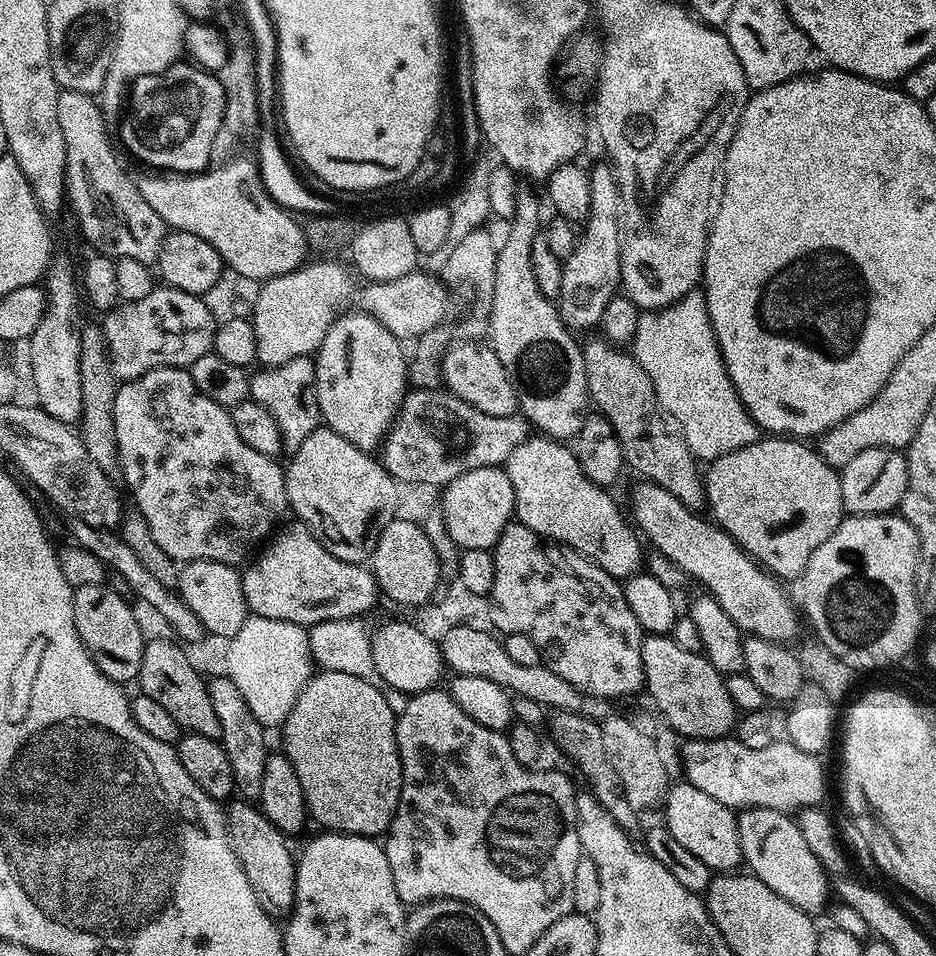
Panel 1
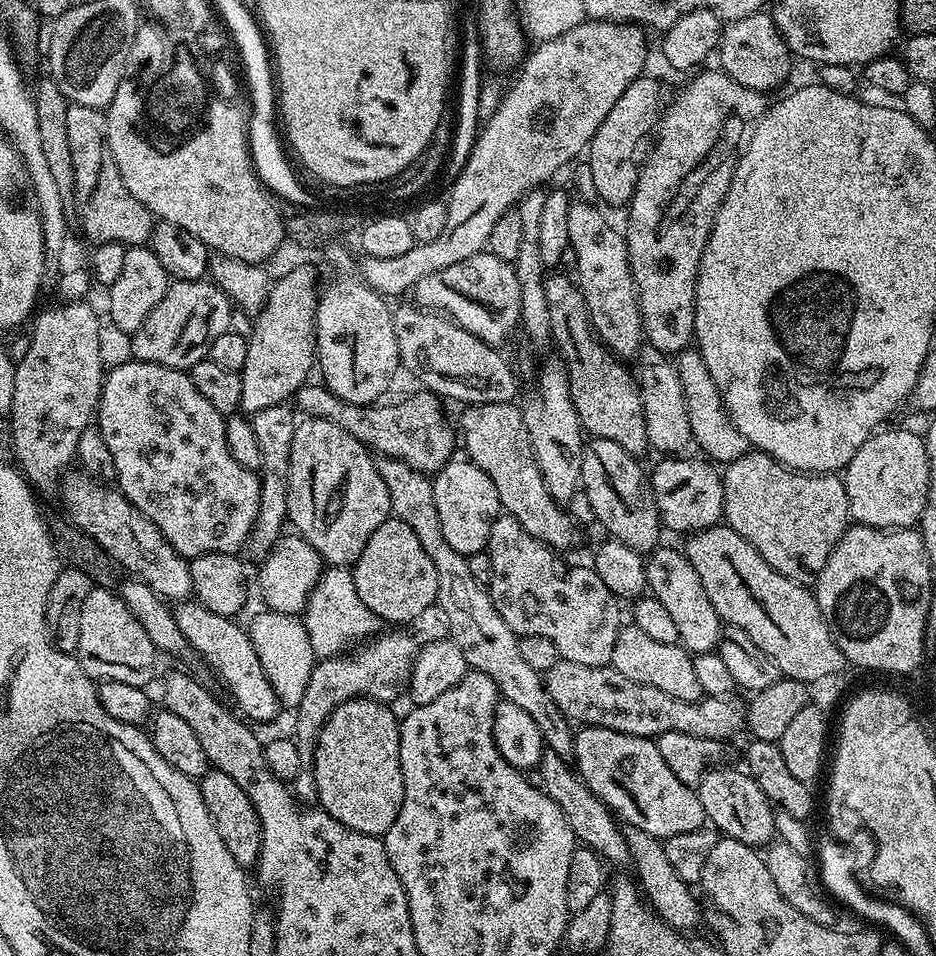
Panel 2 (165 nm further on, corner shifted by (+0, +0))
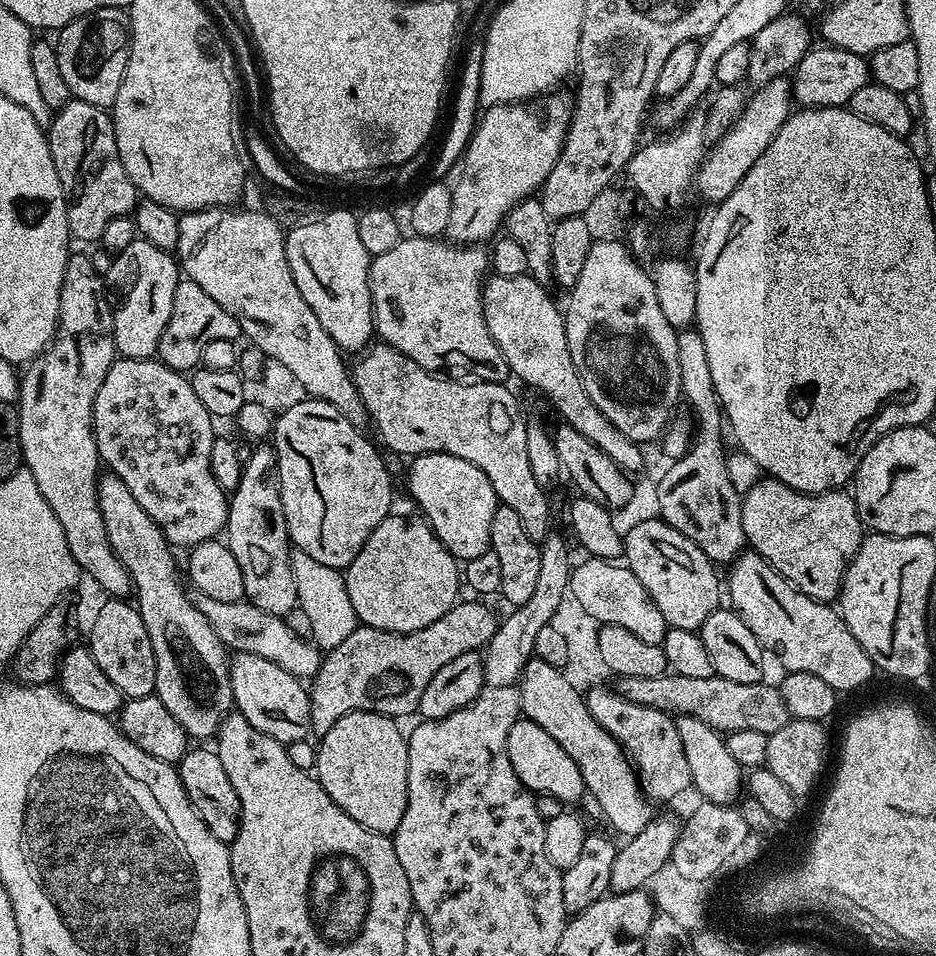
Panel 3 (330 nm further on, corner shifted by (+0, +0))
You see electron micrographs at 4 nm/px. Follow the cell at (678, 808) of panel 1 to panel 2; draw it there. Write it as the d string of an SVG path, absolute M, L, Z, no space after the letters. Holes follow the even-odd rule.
M587 726L581 727L575 737L575 771L627 827L646 830L646 834L661 838L690 834L705 827L706 817L699 791L691 784L682 783L674 770L666 766L655 739Z

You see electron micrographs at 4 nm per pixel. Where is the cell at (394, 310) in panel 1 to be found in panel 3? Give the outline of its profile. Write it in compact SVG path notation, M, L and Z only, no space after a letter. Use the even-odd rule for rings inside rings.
M489 275L483 281L484 317L486 326L506 358L509 373L513 377L525 380L532 388L537 388L546 399L556 407L556 412L563 423L568 424L582 438L590 438L602 454L606 454L618 467L629 474L635 474L644 464L641 445L636 444L586 394L582 378L570 358L570 346L566 342L564 313L561 305L556 305L548 294L545 285L533 280L531 276L498 276Z

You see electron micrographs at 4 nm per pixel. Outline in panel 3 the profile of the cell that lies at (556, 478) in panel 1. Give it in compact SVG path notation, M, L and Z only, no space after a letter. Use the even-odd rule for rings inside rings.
M383 342L365 347L355 360L356 365L353 363L350 368L352 380L366 406L371 427L376 427L381 440L379 443L385 449L388 447L390 451L408 456L407 458L415 458L427 452L445 452L454 454L454 458L463 458L470 462L470 466L478 466L478 470L490 478L490 486L494 486L497 501L510 506L510 510L518 514L522 527L526 529L526 538L543 541L550 531L548 500L544 497L546 488L545 485L534 482L534 474L530 474L530 458L526 455L529 421L524 420L520 404L516 401L515 394L508 389L507 383L487 384L481 380L465 382L443 374L433 374L418 366L418 362L406 358L406 354Z

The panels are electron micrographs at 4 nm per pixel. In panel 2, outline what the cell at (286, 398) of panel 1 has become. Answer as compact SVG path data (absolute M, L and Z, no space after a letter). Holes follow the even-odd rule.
M283 403L266 406L266 410L253 412L250 419L254 426L254 434L258 438L258 447L262 453L262 466L258 473L260 477L258 518L254 518L254 526L248 535L246 552L253 556L253 561L259 562L279 542L286 528L288 487L290 486L290 446L294 442L298 416L287 403Z

